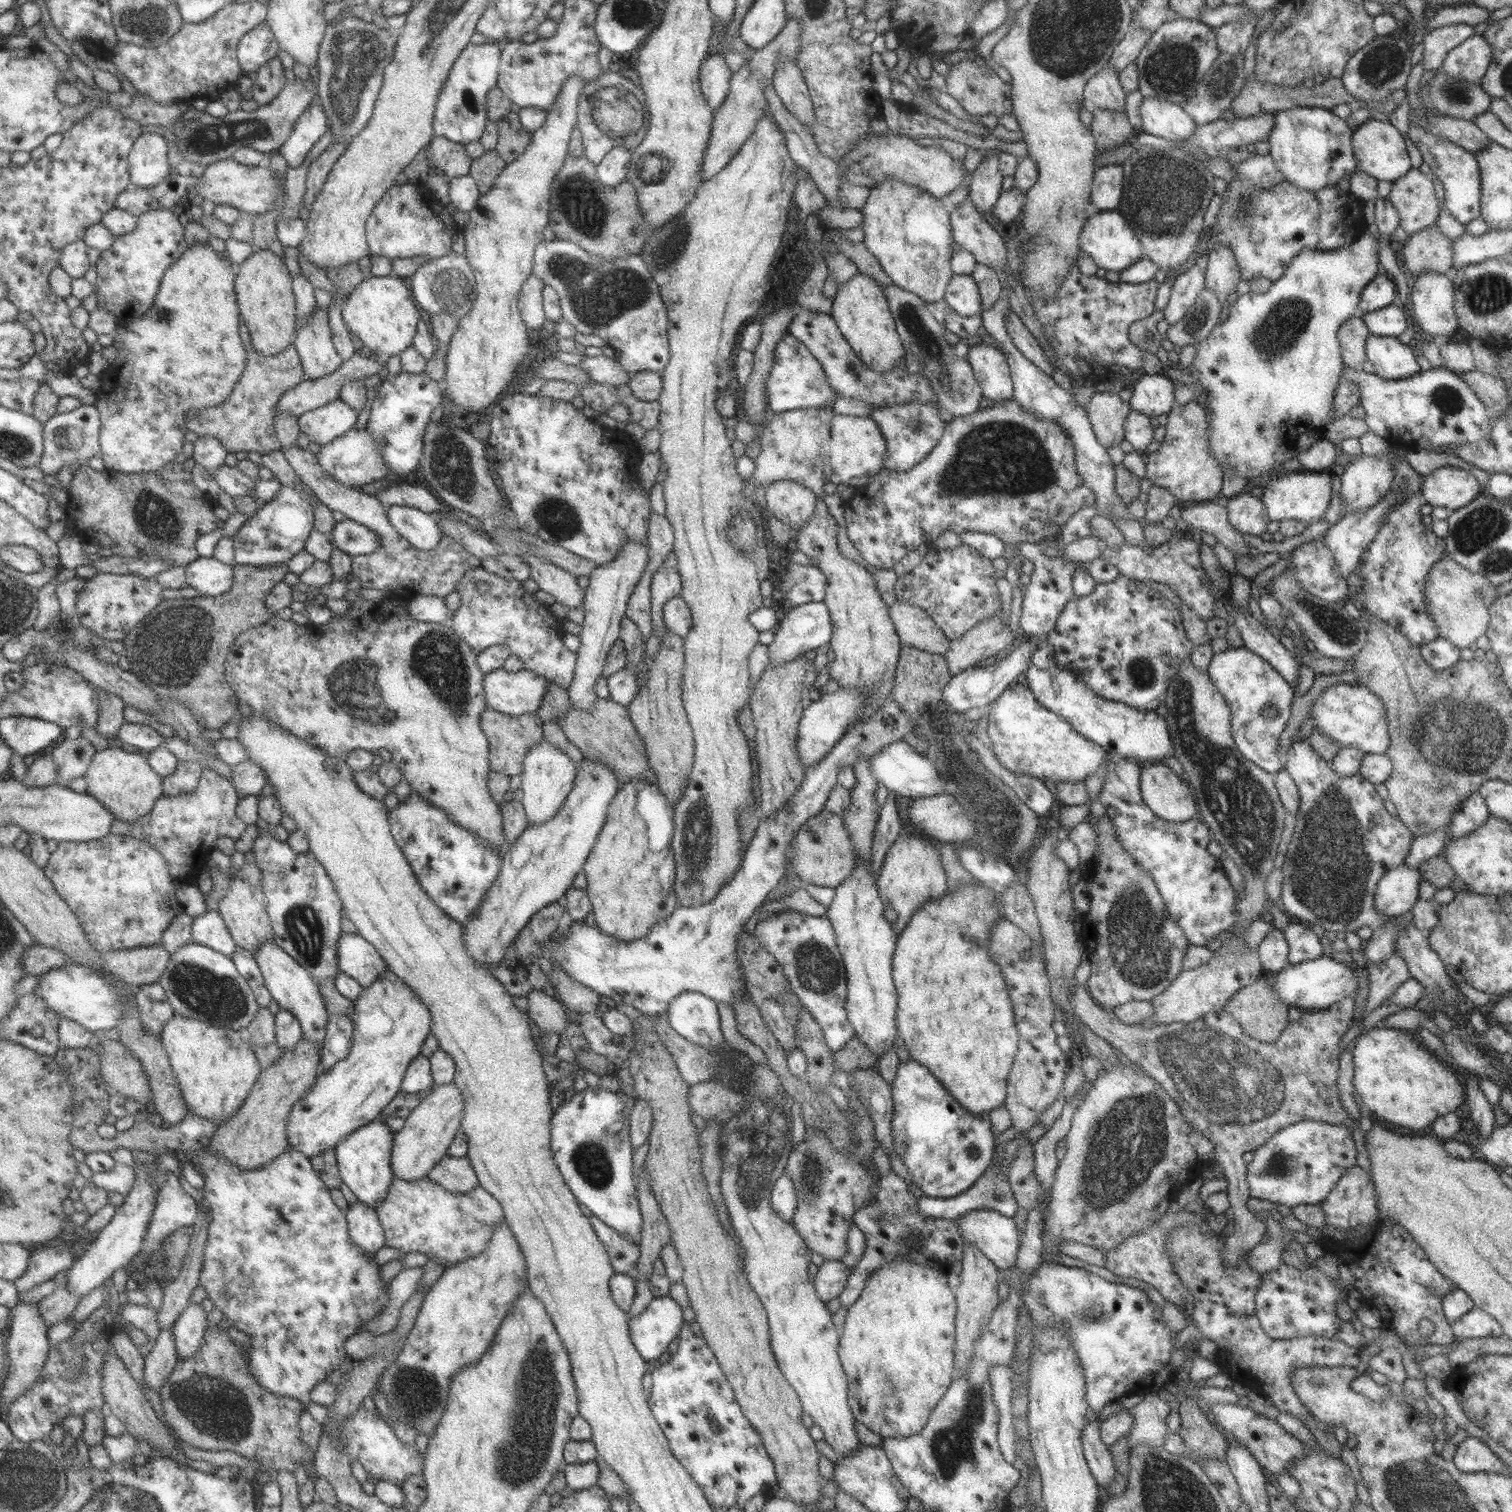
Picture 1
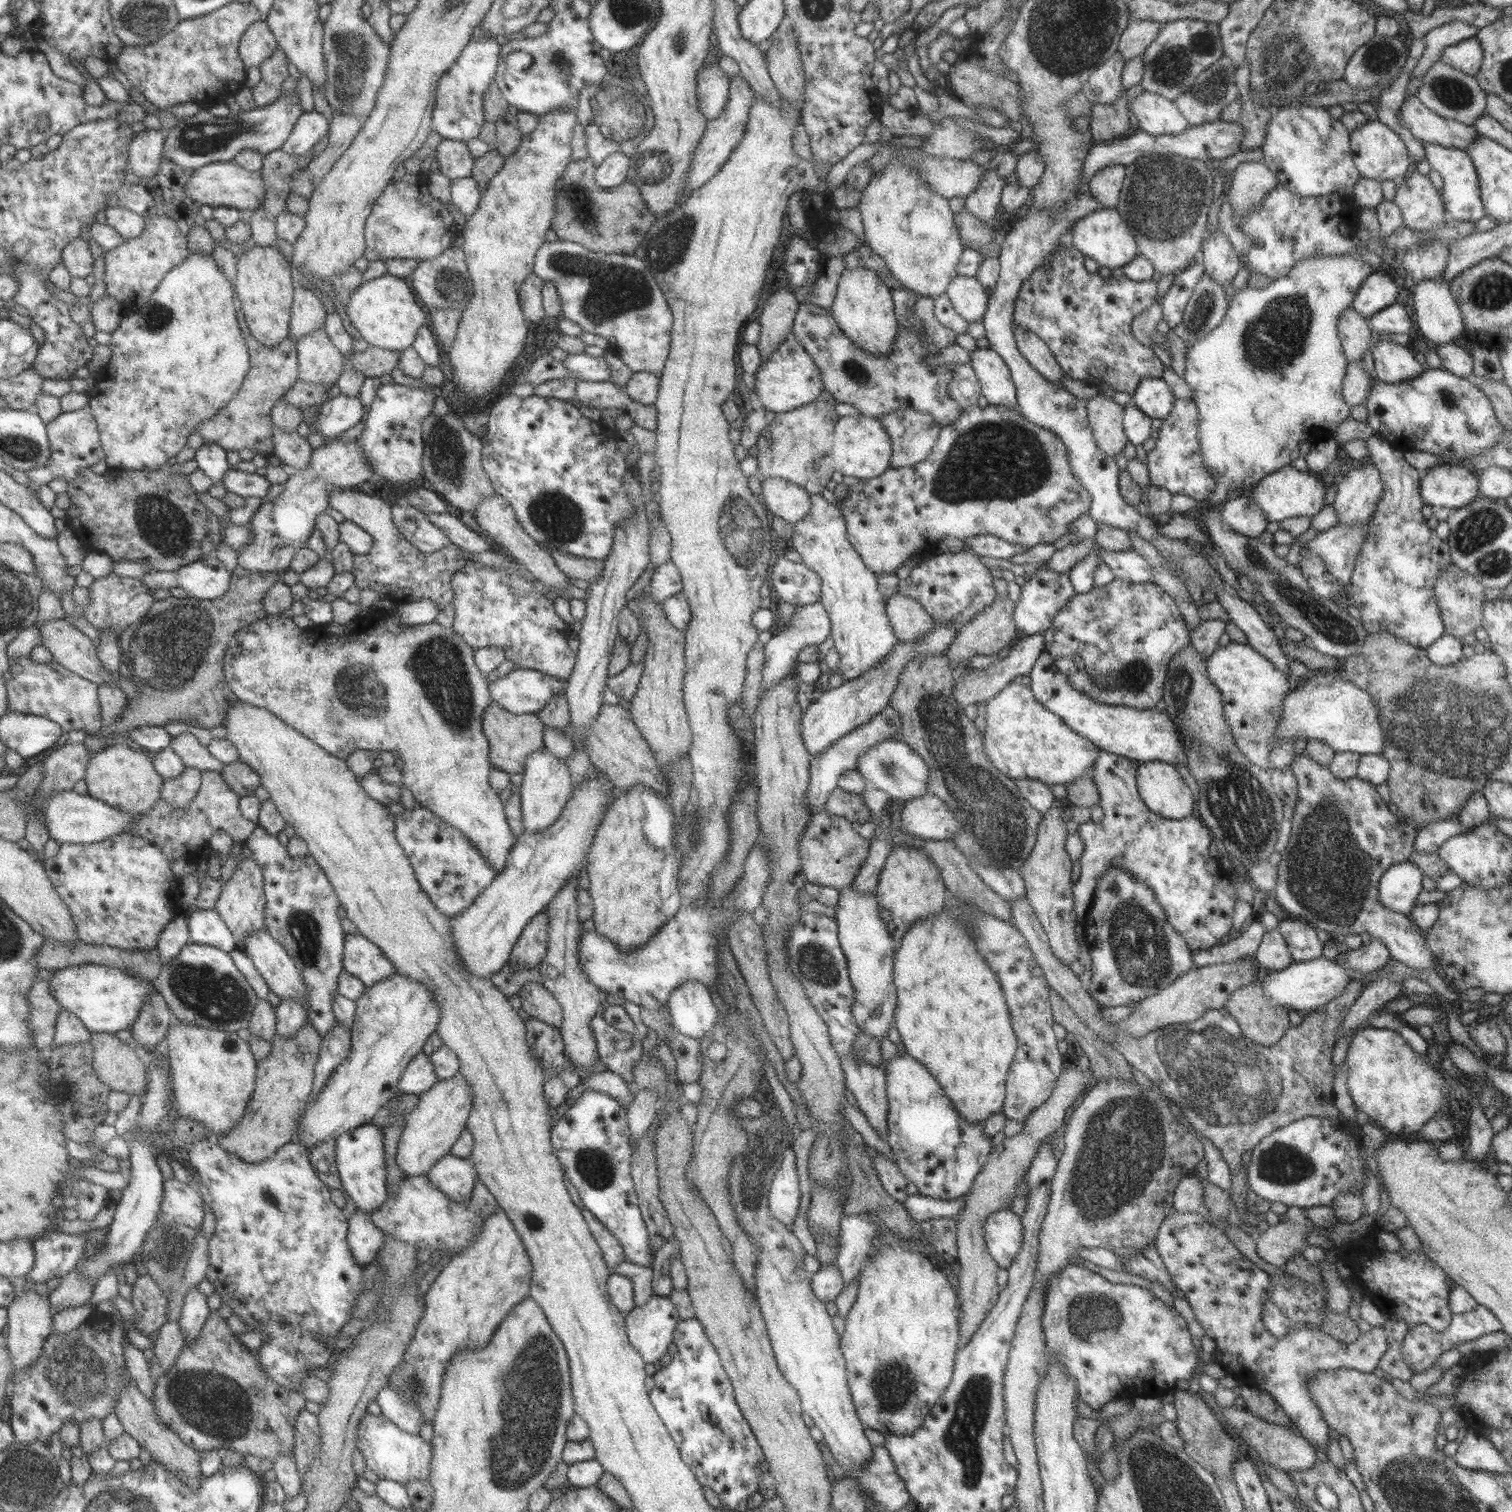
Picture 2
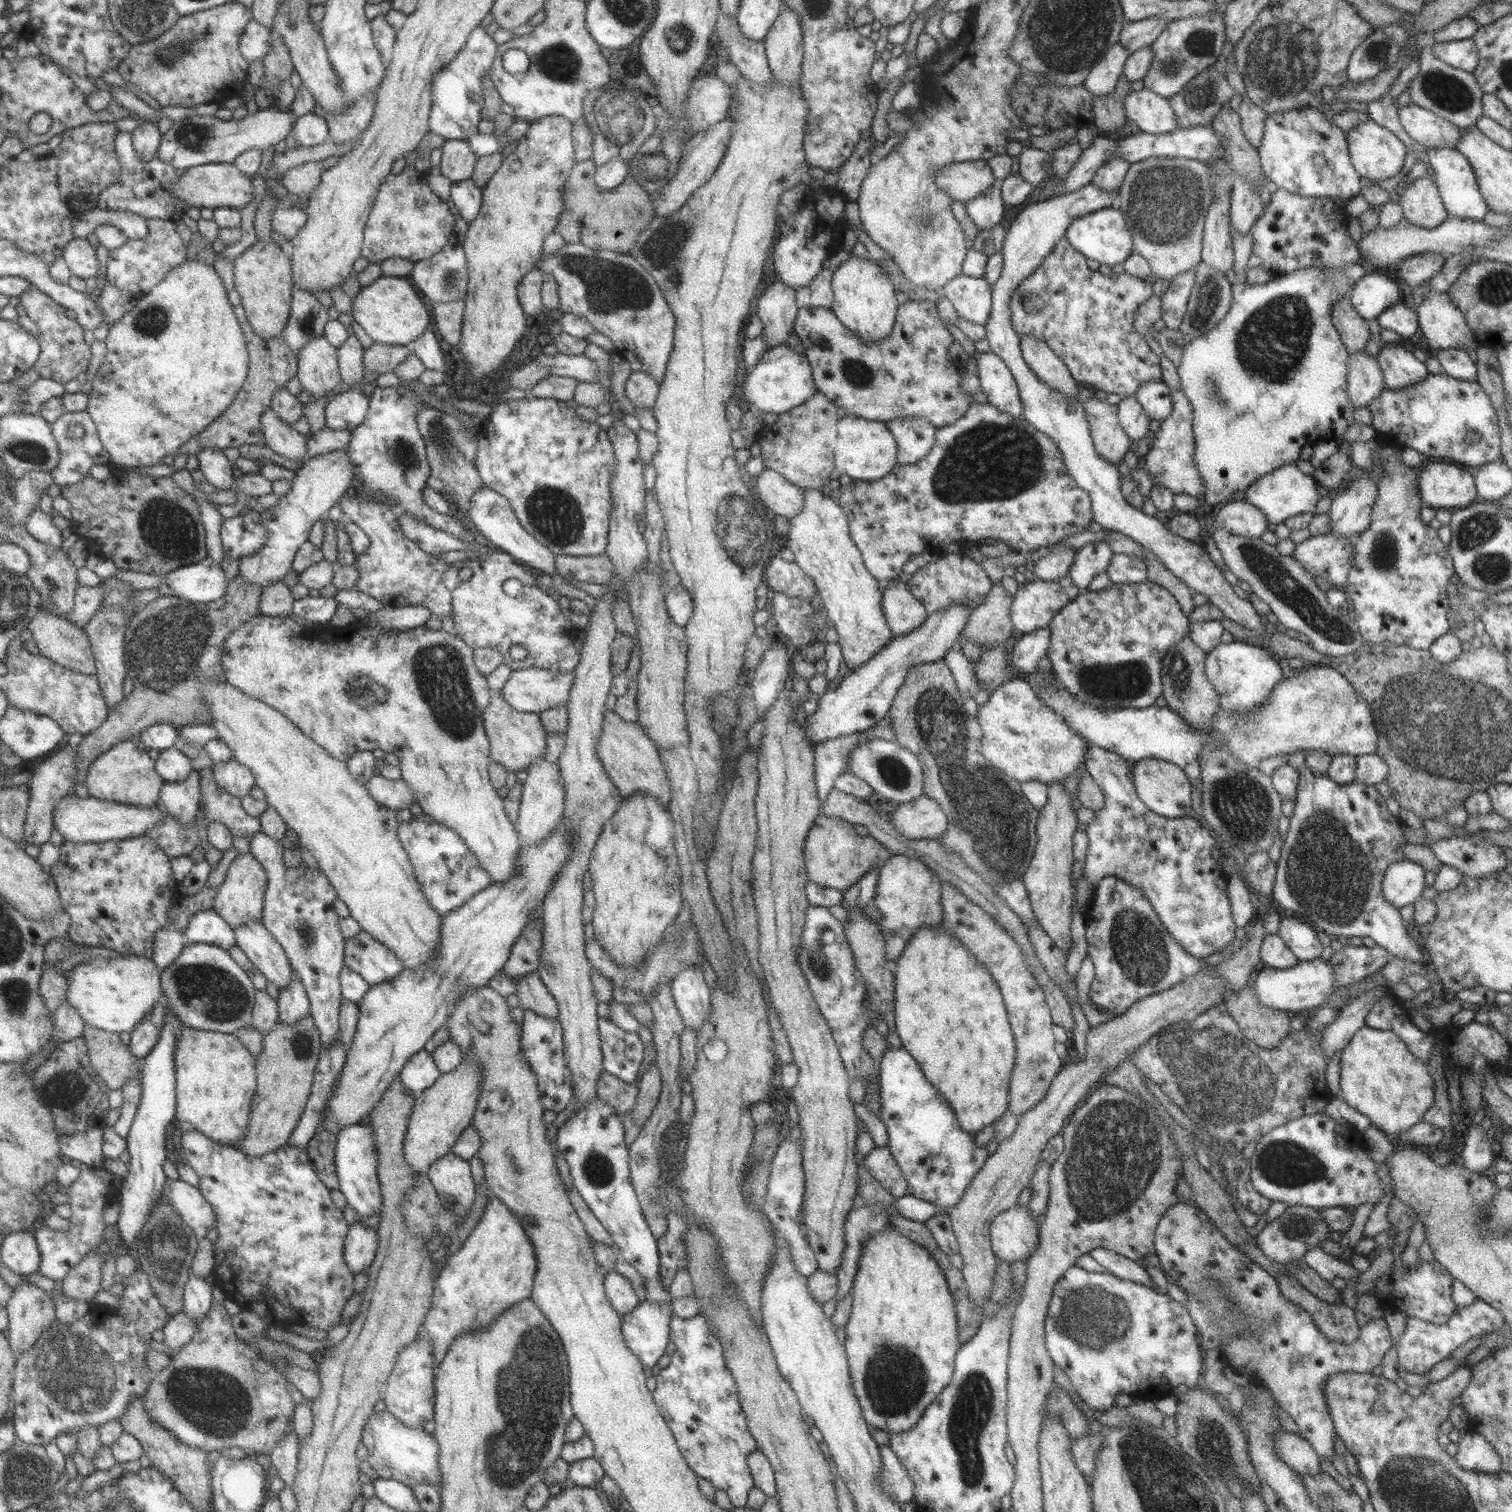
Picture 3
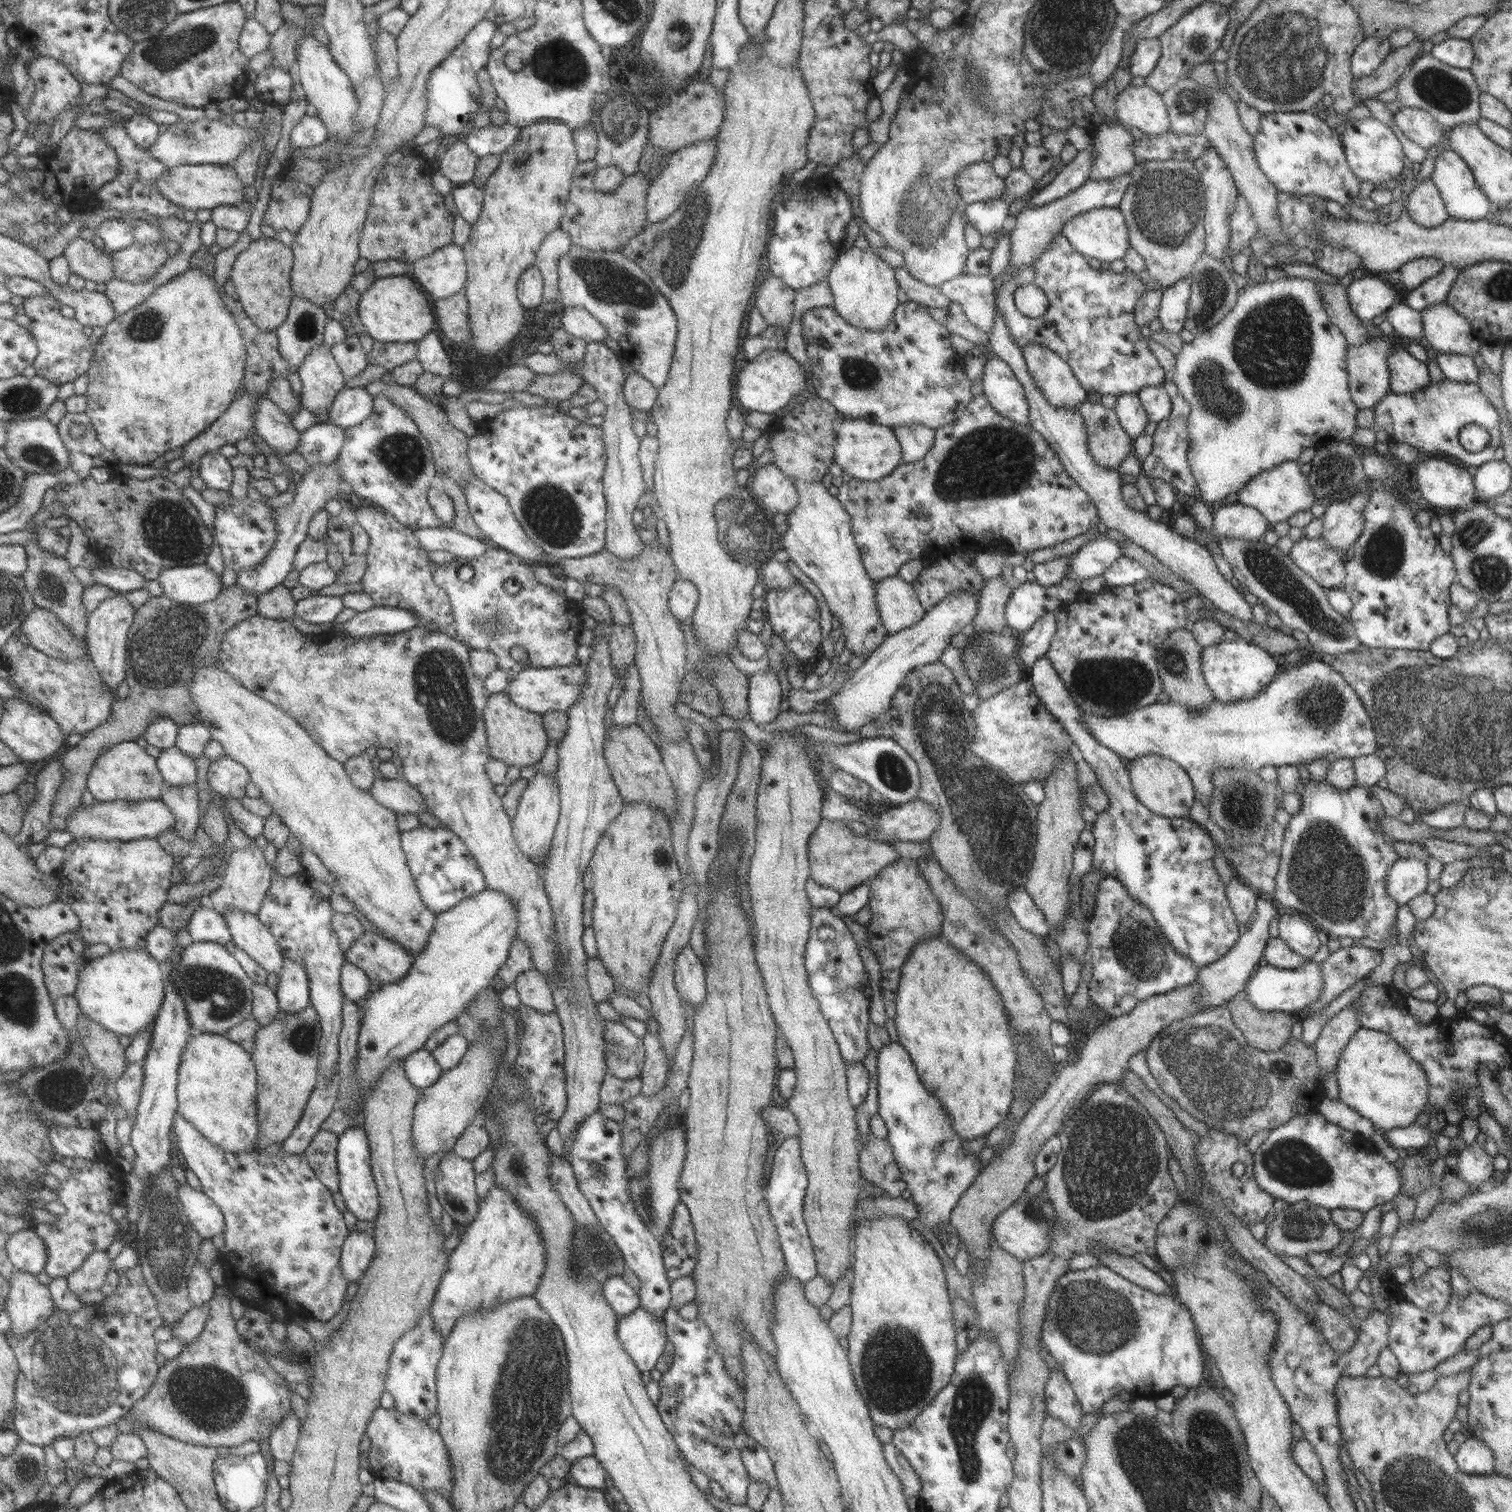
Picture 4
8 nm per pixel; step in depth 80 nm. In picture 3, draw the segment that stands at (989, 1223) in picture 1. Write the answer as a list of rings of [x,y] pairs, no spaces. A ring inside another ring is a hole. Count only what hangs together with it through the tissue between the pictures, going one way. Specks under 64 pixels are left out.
[[[1016,1204],[996,1214],[993,1220],[991,1220],[988,1230],[994,1258],[1000,1260],[1000,1262],[1009,1263],[1028,1258],[1039,1242],[1037,1236],[1039,1236],[1039,1224],[1042,1221],[1043,1214],[1041,1216],[1034,1216],[1034,1214],[1028,1212],[1026,1206],[1019,1207]]]

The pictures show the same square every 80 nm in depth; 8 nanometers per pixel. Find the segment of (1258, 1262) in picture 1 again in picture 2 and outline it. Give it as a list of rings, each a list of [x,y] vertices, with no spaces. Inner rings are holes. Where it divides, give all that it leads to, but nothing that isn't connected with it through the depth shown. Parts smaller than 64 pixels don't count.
[[[1289,1206],[1275,1226],[1256,1238],[1256,1254],[1267,1264],[1283,1268],[1287,1259],[1307,1246],[1305,1238],[1312,1227],[1302,1208]]]

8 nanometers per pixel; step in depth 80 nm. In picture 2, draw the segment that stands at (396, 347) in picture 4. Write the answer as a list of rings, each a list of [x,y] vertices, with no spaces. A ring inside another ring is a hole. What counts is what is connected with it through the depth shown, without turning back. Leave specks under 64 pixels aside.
[[[368,347],[363,352],[354,353],[348,358],[350,368],[365,377],[380,377],[389,374],[398,364],[400,350]]]

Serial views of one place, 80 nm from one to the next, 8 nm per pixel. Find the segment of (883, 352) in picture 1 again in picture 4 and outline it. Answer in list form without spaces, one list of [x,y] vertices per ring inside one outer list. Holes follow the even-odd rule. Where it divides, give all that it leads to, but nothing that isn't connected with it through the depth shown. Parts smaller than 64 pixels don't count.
[[[853,244],[839,253],[828,272],[827,284],[832,294],[833,310],[845,322],[861,330],[883,330],[899,303],[895,270],[879,259],[870,248],[861,250]]]

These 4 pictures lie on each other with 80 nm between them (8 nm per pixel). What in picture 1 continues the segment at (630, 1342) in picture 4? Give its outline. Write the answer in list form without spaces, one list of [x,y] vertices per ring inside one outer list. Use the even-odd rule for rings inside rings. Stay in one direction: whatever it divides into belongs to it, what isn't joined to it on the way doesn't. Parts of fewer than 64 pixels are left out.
[[[669,1295],[663,1297],[653,1297],[648,1307],[628,1321],[628,1331],[631,1342],[637,1349],[642,1360],[646,1362],[658,1358],[660,1354],[667,1351],[667,1344],[677,1338],[678,1332],[683,1326],[684,1320],[681,1315],[681,1308]]]

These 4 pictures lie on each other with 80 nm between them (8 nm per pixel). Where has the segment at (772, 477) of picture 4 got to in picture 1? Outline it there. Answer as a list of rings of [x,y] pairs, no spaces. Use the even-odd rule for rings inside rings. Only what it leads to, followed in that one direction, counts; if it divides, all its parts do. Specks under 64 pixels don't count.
[[[775,480],[764,488],[764,498],[770,515],[788,524],[794,533],[809,522],[818,496],[798,482]]]

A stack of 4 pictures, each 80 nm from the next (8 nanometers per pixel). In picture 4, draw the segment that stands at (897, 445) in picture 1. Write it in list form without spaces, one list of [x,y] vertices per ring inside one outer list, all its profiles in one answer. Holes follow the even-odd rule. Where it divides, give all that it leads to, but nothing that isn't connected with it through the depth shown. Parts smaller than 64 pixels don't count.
[[[907,423],[892,428],[900,446],[900,463],[921,460],[933,446],[934,429],[921,423]]]

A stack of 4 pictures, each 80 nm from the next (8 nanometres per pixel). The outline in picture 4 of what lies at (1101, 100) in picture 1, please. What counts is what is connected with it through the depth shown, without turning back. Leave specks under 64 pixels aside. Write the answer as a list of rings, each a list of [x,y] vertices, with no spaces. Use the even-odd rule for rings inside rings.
[[[1114,25],[1108,40],[1102,44],[1097,56],[1091,63],[1090,69],[1087,71],[1094,88],[1102,86],[1115,72],[1121,60],[1123,41],[1124,30],[1118,25]]]

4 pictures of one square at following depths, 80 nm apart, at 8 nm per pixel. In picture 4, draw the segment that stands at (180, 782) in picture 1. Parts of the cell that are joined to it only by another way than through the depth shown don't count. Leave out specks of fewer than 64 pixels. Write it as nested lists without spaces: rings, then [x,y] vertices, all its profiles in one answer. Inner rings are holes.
[[[195,785],[171,786],[161,792],[161,802],[175,816],[174,829],[187,840],[193,840],[199,806],[197,805],[197,788]]]

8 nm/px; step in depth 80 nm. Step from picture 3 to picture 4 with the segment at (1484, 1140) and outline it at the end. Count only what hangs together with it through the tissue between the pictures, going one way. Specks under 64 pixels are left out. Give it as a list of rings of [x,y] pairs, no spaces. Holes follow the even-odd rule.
[[[1473,1141],[1457,1156],[1458,1177],[1470,1187],[1485,1188],[1487,1180],[1493,1175],[1492,1158],[1485,1152],[1484,1146]]]

